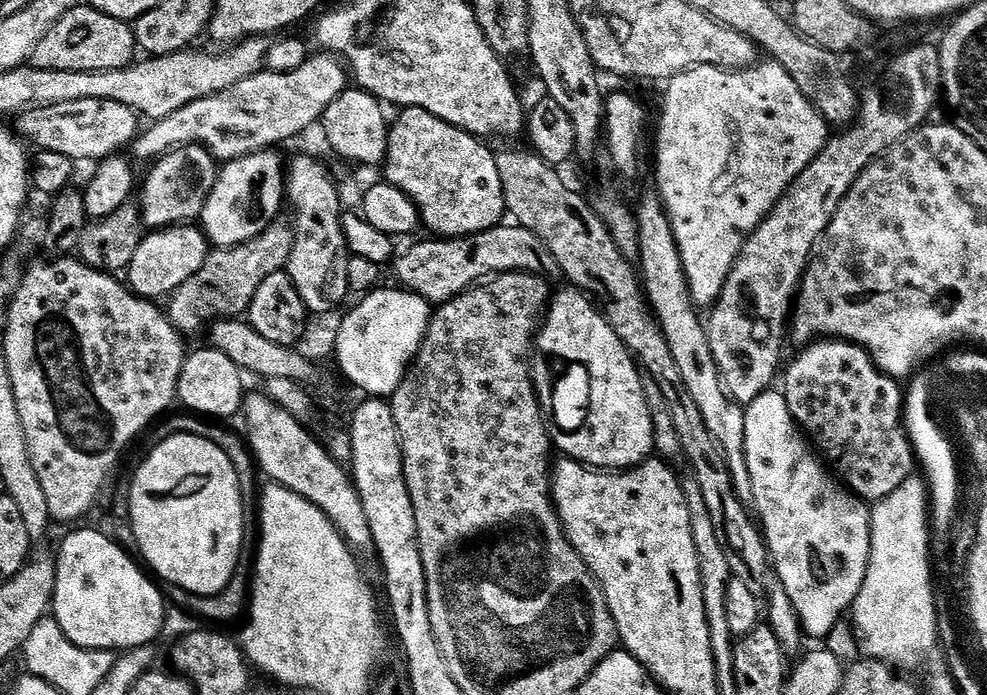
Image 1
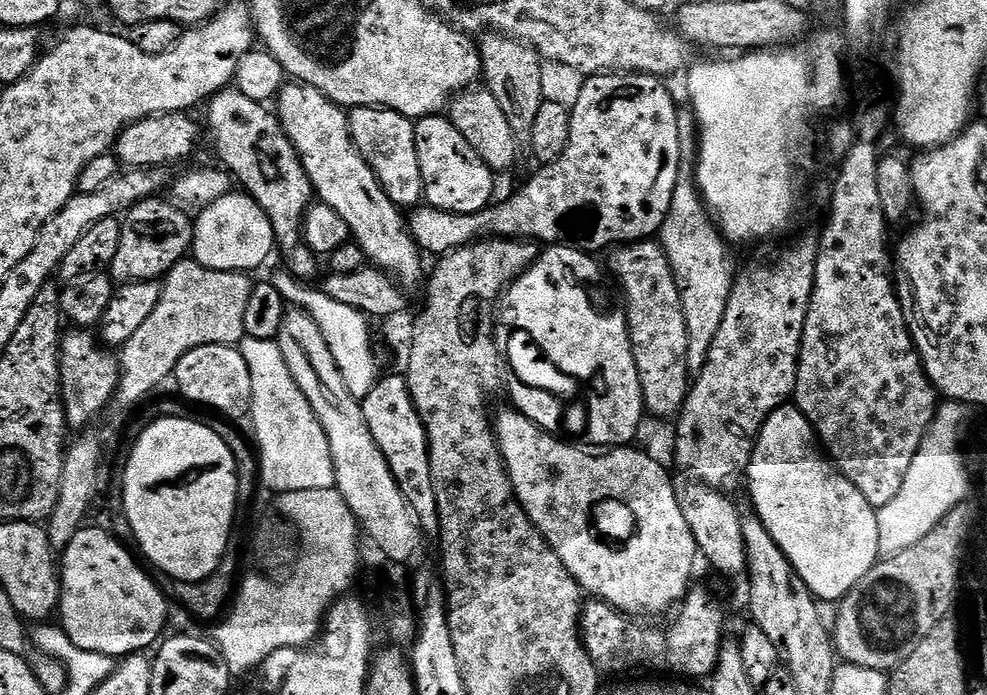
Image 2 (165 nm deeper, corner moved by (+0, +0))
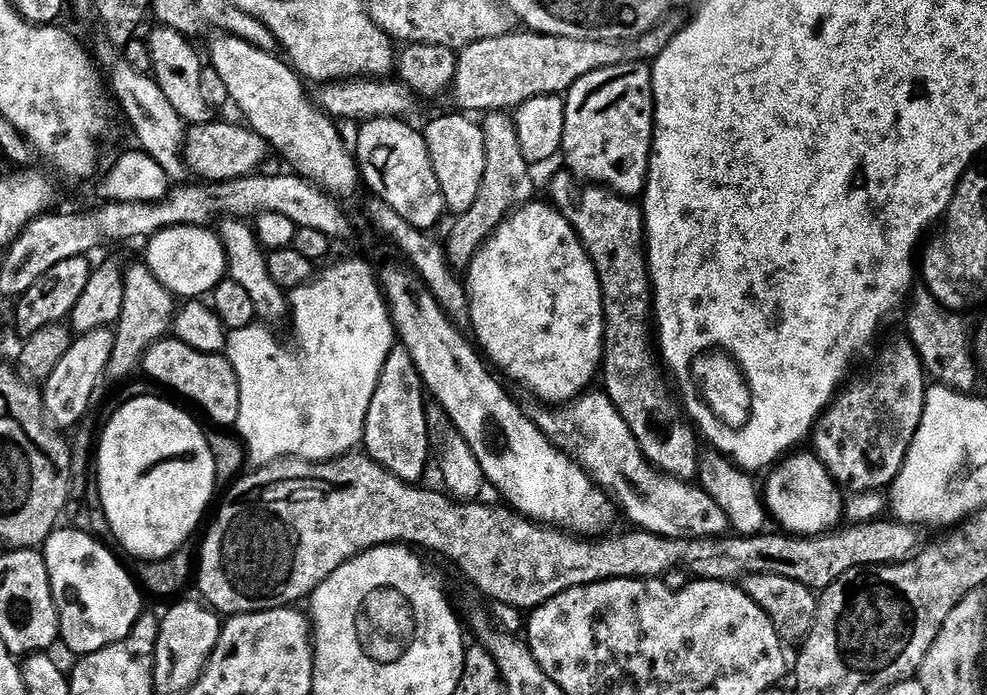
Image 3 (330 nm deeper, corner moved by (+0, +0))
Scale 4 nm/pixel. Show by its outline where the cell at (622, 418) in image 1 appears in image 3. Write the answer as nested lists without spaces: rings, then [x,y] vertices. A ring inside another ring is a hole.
[[[536,203],[517,207],[467,265],[472,328],[478,344],[480,339],[483,355],[493,365],[502,364],[545,402],[572,402],[595,376],[597,379],[602,368],[606,339],[604,294],[596,266],[571,219],[551,203]]]

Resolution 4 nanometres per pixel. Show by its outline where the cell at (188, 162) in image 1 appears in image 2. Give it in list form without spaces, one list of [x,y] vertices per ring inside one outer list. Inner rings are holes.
[[[159,195],[140,200],[123,213],[118,238],[118,250],[110,265],[117,281],[155,281],[169,272],[179,260],[189,255],[192,247],[193,221],[179,203],[159,200]]]

